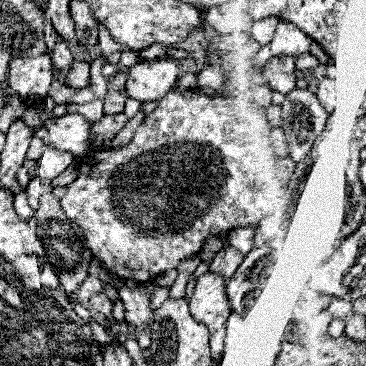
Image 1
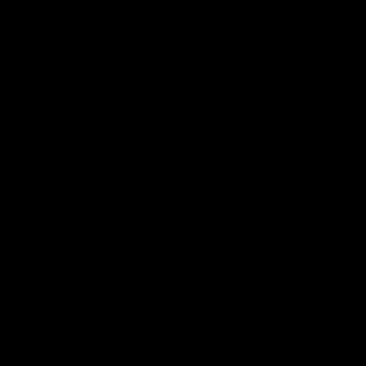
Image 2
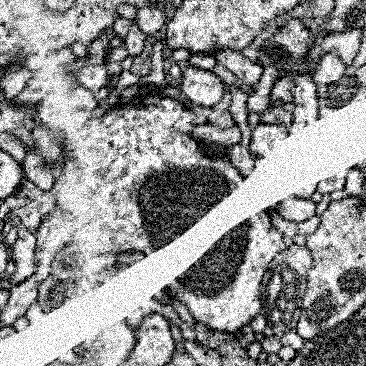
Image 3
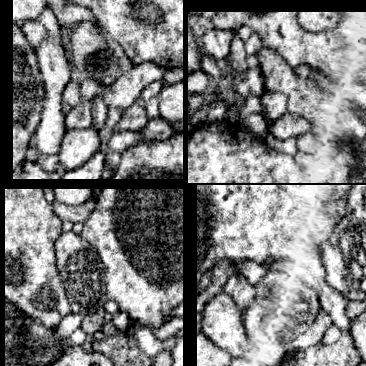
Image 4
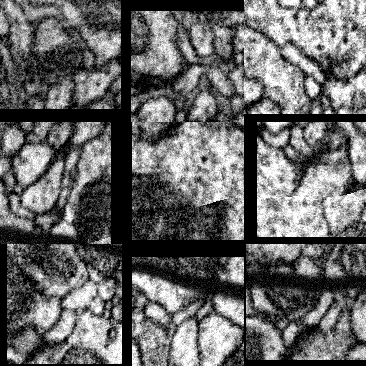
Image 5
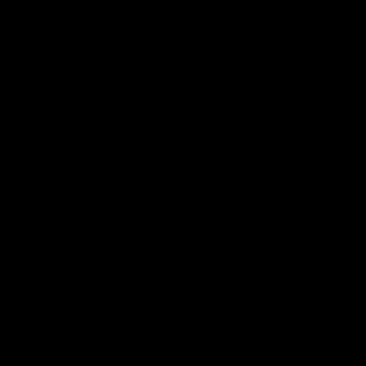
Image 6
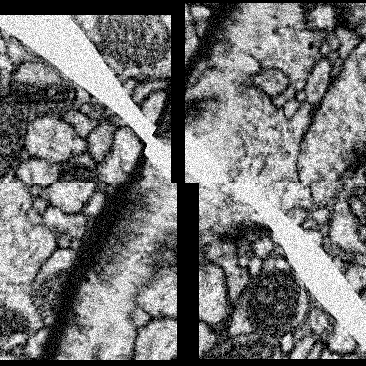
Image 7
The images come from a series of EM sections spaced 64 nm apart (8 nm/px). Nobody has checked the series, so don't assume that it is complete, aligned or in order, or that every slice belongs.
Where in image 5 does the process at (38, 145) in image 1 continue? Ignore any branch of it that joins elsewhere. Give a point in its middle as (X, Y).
(60, 94)

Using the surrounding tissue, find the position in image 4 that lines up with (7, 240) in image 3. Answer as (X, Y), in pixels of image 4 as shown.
(350, 252)

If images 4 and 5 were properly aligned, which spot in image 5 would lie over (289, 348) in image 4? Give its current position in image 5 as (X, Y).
(295, 326)

